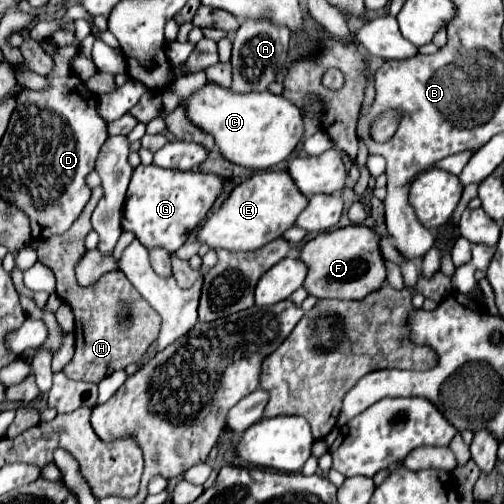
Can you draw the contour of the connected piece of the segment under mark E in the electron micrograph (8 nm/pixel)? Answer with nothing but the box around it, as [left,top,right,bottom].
[196,171,308,251]

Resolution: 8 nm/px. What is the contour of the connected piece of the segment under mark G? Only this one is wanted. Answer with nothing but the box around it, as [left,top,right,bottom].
[122,165,222,253]

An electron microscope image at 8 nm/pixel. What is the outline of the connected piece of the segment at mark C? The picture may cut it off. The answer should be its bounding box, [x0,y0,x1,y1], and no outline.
[180,81,304,169]

